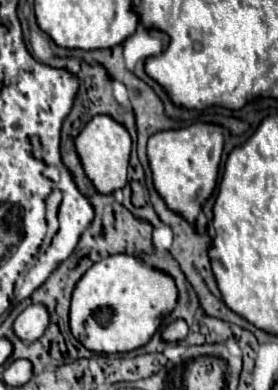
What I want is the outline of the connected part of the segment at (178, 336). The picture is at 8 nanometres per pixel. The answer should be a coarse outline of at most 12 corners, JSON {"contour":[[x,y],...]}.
{"contour":[[183,319],[165,327],[165,341],[183,341],[189,325]]}

